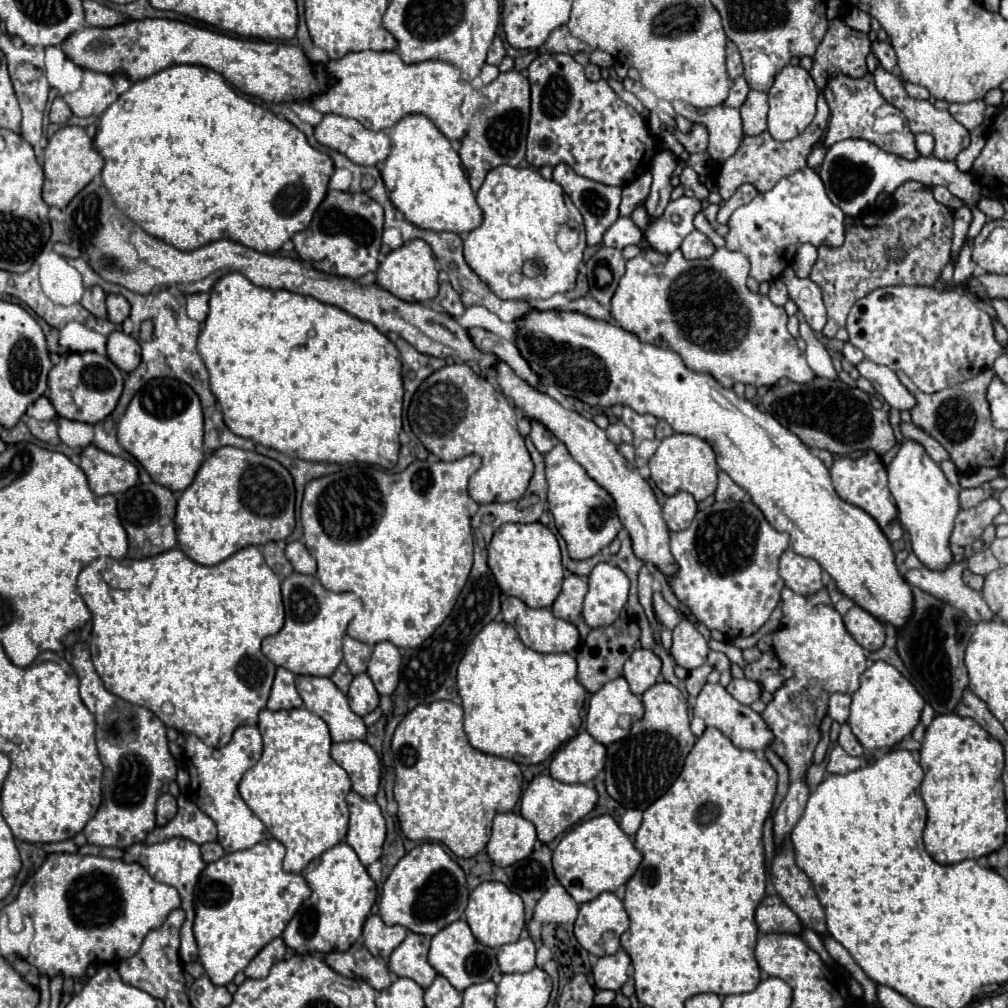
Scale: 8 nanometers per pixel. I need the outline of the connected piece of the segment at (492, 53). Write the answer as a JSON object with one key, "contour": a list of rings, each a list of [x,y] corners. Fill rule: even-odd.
{"contour":[[[496,36],[494,38],[494,44],[492,44],[492,48],[488,50],[488,64],[494,64],[494,66],[498,66],[500,62],[502,62],[502,58],[506,56],[506,50],[504,50],[504,44],[502,44],[502,40]]]}

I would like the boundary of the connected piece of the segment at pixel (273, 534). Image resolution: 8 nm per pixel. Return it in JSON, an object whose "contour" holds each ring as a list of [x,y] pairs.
{"contour":[[[234,446],[218,448],[178,498],[174,523],[180,550],[202,566],[214,566],[244,546],[286,540],[294,530],[292,476],[272,458]]]}

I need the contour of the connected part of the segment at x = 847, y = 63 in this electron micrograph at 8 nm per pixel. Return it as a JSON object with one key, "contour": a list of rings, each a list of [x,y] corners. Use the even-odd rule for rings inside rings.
{"contour":[[[842,18],[830,20],[830,28],[814,54],[814,66],[810,70],[810,76],[814,78],[816,86],[822,90],[828,84],[828,80],[836,74],[848,74],[852,78],[862,78],[864,74],[868,74],[866,56],[870,52],[870,46],[872,46],[872,42],[868,38],[868,34],[852,30]]]}

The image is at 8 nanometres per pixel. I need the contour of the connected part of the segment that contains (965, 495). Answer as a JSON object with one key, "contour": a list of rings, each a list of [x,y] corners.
{"contour":[[[968,488],[968,490],[960,490],[960,504],[962,508],[974,508],[976,504],[980,504],[982,500],[992,496],[992,488]]]}

